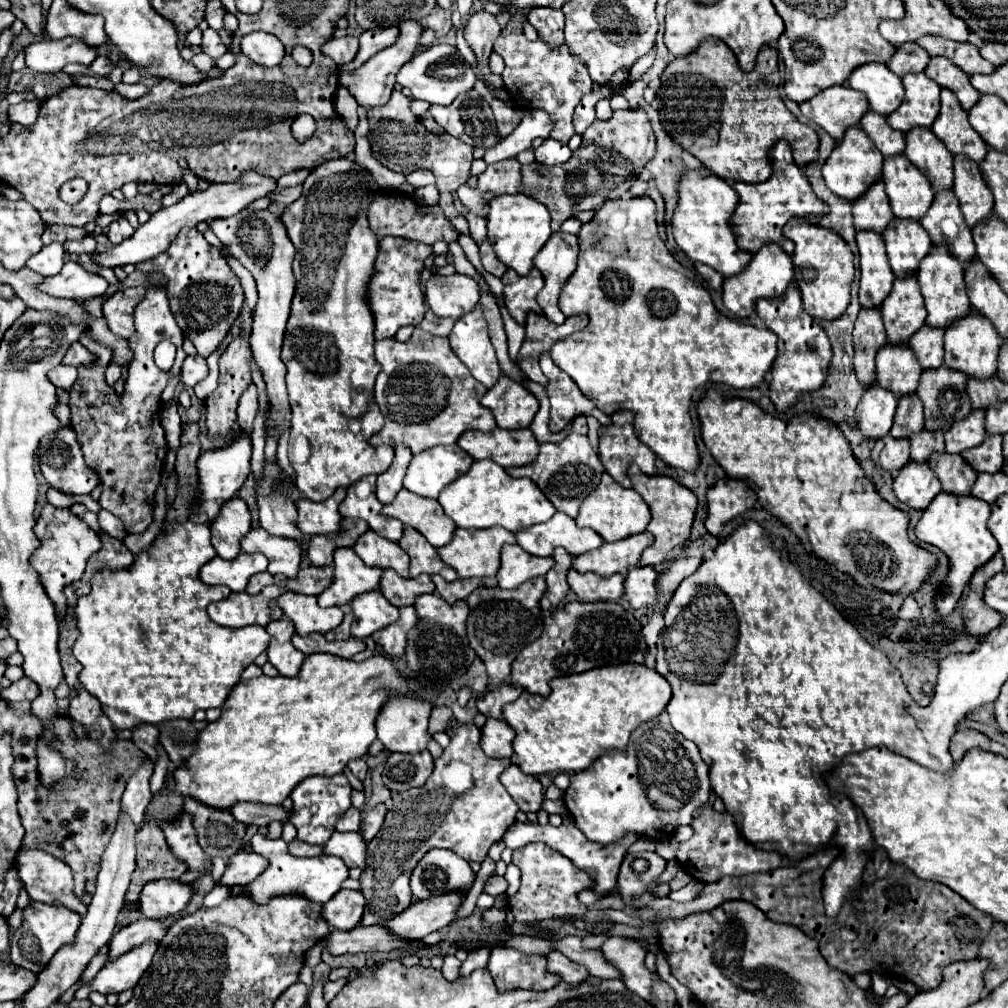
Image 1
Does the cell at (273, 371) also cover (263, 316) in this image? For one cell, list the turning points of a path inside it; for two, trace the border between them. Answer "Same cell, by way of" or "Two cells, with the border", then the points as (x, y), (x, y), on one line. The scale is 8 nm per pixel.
Same cell, by way of (262, 344)

